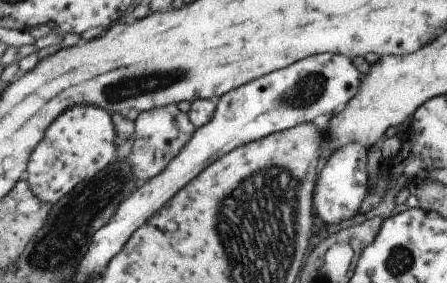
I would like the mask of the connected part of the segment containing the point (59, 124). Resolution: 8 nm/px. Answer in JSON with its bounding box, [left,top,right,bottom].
[23,106,115,205]

